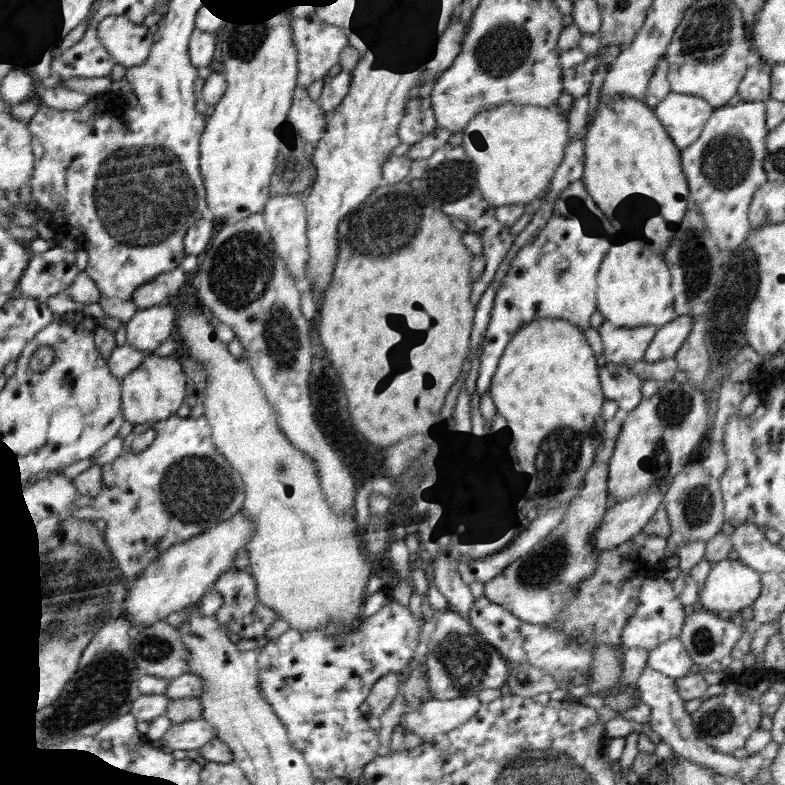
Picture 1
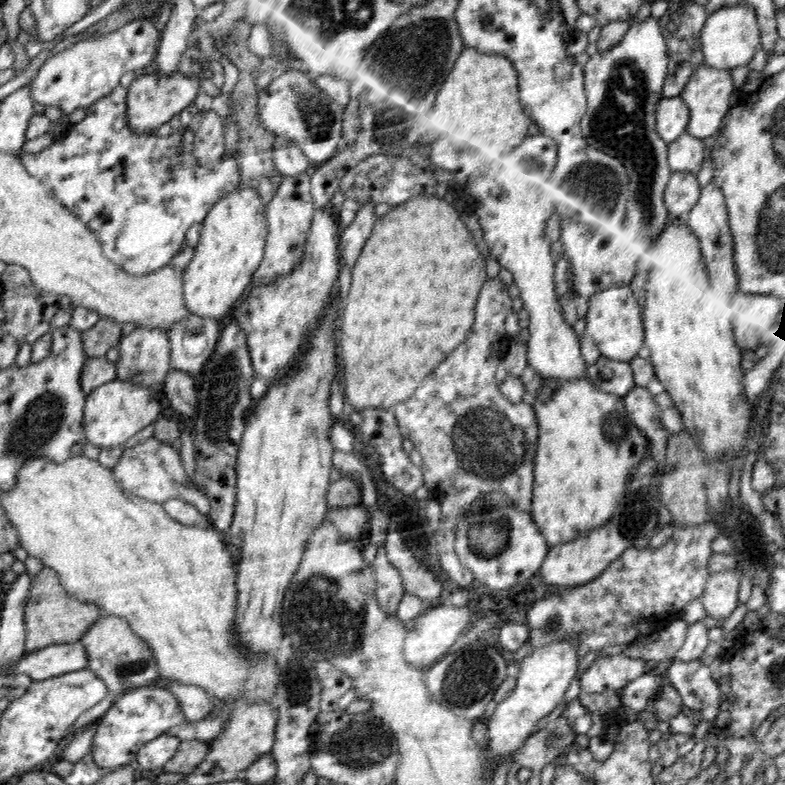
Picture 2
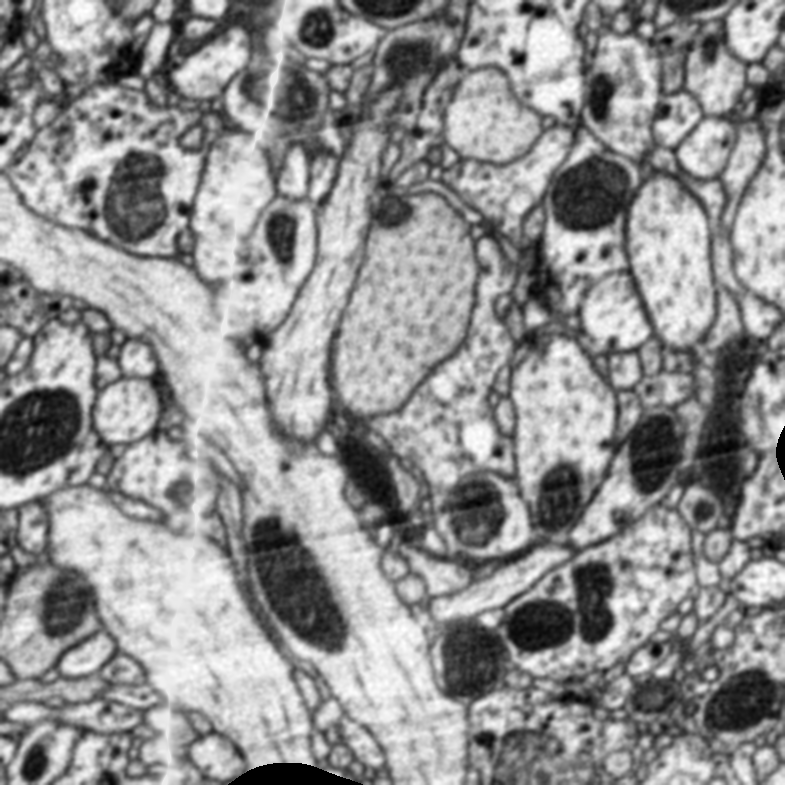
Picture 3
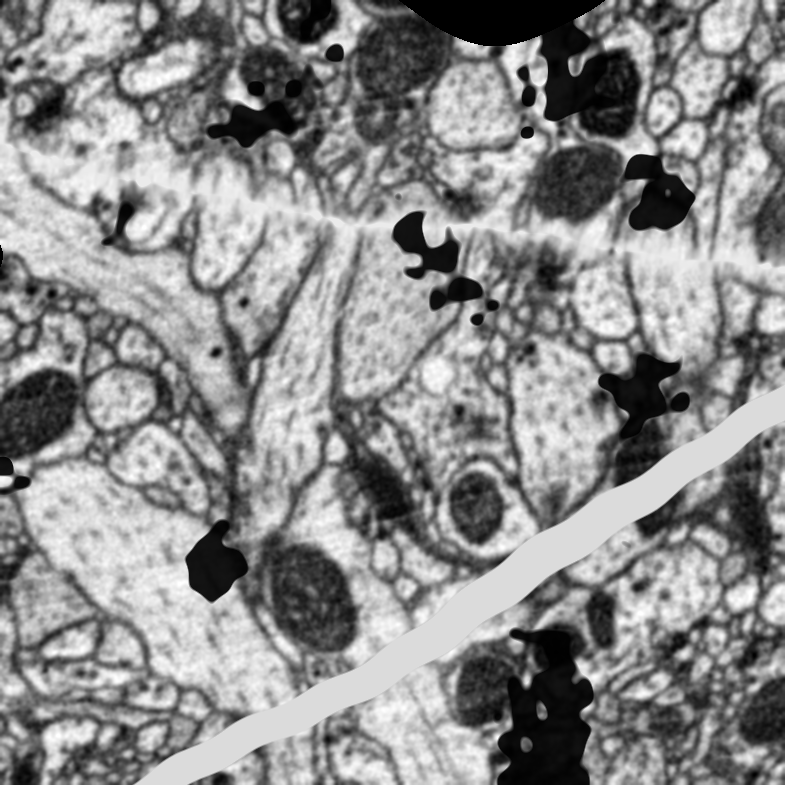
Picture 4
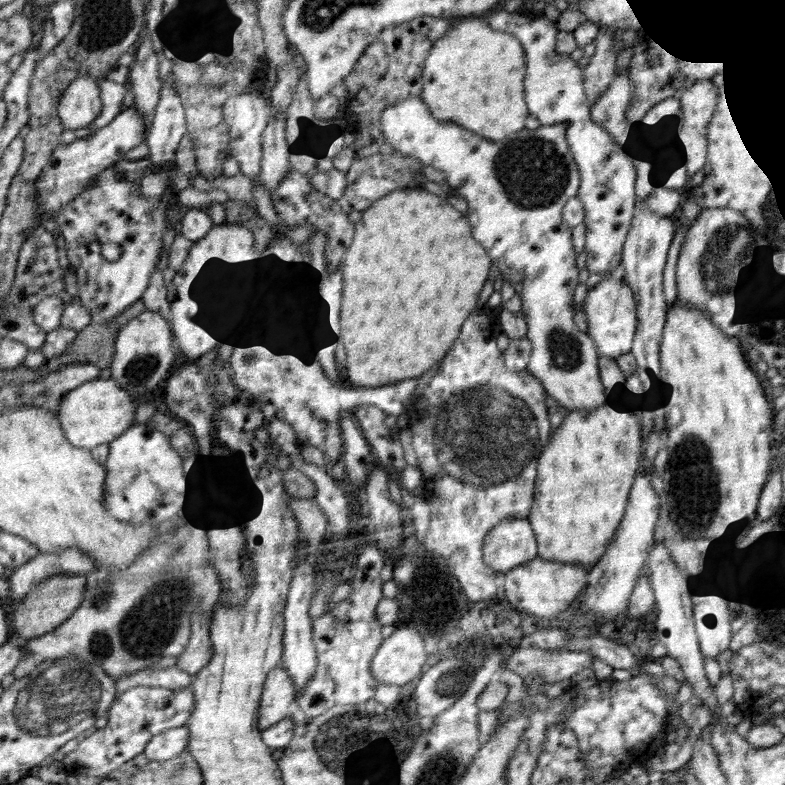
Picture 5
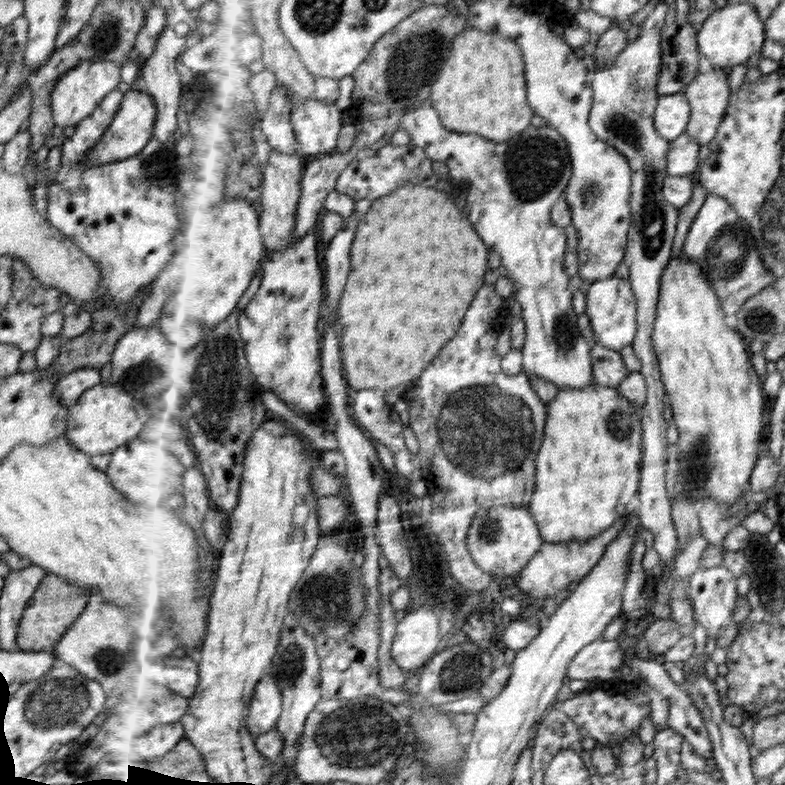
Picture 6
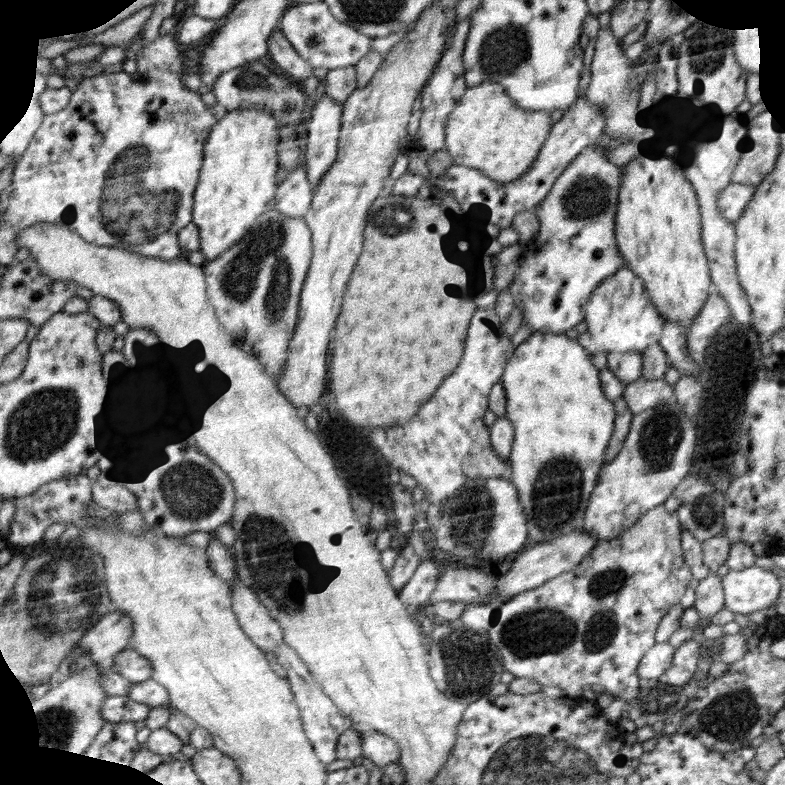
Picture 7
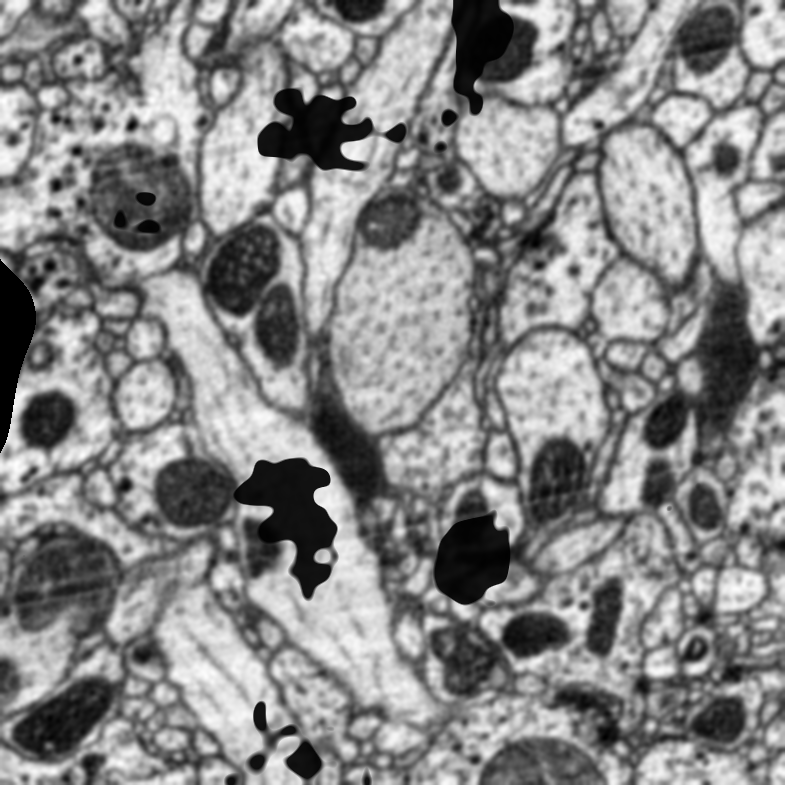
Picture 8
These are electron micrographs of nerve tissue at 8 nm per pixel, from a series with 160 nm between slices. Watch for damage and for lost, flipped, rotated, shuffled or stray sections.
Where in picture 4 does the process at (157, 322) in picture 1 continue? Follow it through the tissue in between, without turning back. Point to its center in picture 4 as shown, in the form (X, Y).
(135, 349)

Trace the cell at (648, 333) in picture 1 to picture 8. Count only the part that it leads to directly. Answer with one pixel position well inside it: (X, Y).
(626, 355)

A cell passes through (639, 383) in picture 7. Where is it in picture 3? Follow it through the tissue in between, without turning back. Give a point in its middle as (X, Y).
(667, 389)

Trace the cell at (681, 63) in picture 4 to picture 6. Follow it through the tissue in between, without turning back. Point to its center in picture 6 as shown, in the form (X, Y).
(709, 93)

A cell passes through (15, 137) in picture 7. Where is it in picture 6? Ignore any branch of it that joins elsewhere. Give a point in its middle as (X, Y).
(6, 125)

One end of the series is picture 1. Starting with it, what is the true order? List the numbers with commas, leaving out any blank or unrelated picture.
1, 8, 7, 3, 4, 2, 6, 5

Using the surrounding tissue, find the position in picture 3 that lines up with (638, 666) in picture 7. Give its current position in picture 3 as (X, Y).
(639, 660)

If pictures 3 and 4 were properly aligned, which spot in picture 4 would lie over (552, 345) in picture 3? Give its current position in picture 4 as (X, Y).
(543, 328)

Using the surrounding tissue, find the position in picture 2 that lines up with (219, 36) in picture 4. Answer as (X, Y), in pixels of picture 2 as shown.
(238, 52)

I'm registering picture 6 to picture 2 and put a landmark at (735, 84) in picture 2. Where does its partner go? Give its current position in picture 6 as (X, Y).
(741, 80)

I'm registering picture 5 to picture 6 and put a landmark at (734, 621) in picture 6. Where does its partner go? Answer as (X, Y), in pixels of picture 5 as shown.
(733, 628)

